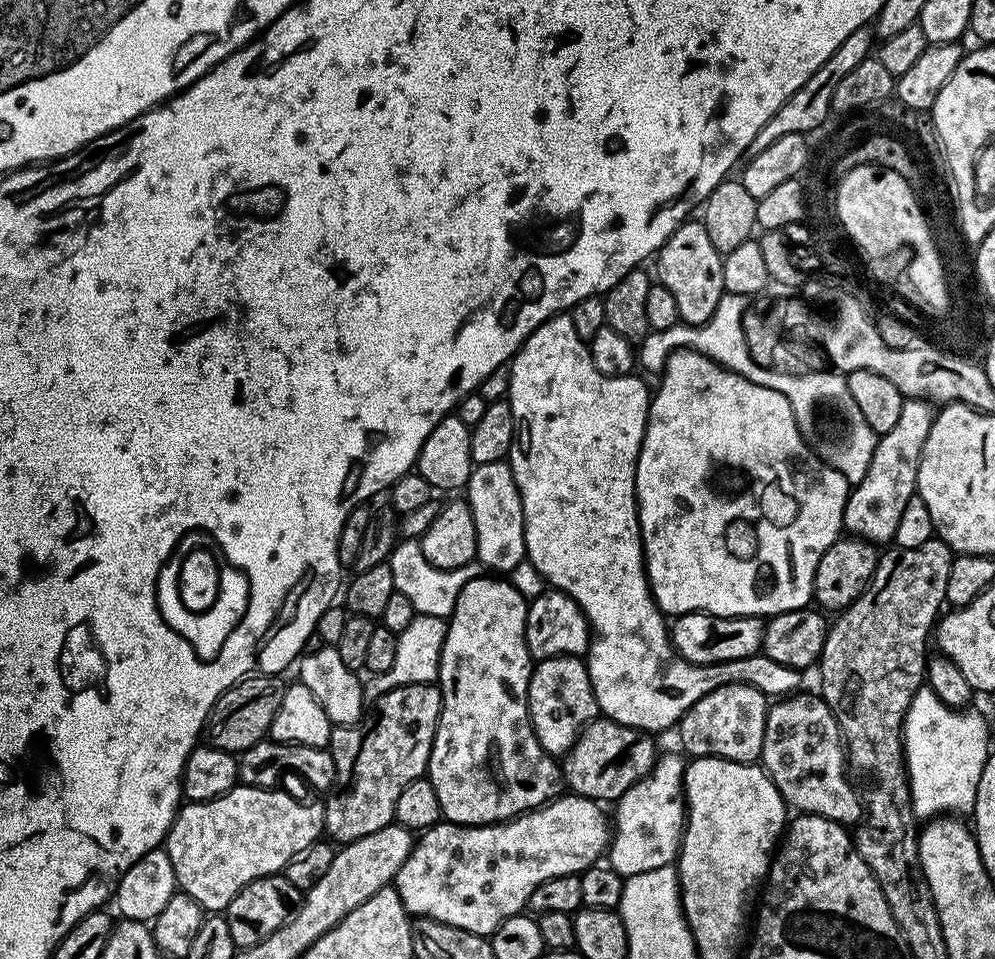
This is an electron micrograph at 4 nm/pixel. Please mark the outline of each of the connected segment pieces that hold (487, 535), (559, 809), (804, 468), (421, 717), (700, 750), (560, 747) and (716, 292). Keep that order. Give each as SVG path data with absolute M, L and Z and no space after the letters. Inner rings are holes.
M504 460L475 465L468 479L466 499L474 516L474 535L478 537L476 560L489 573L512 573L526 558L522 498L514 482L512 465Z
M564 794L545 804L542 808L533 808L531 812L525 812L522 816L517 816L498 824L473 826L470 824L441 822L432 828L425 828L419 833L418 839L413 843L410 854L406 858L406 862L402 862L402 870L398 870L396 875L394 886L398 890L398 898L402 898L402 906L408 912L409 917L419 918L425 916L431 920L442 922L446 926L461 928L485 938L491 937L492 932L498 930L498 926L502 921L511 916L521 915L528 908L530 894L539 884L562 874L574 876L584 873L601 859L599 858L600 855L602 857L605 855L606 849L610 844L610 824L609 821L608 824L604 821L604 812L600 808L603 807L595 800L587 800L586 797L575 794Z
M679 348L679 350L673 352L672 357L665 362L664 371L659 380L660 385L654 388L654 395L651 397L648 406L648 425L644 431L644 441L640 447L640 453L636 459L636 510L640 513L640 537L644 543L644 569L648 572L648 588L656 599L657 608L668 618L685 616L688 612L708 612L712 616L758 616L761 618L771 618L782 614L786 610L798 610L799 608L809 607L812 600L814 574L818 570L818 562L826 549L841 535L844 527L844 507L848 501L850 491L850 485L846 482L846 478L842 478L842 474L838 470L834 470L825 460L820 459L816 455L811 443L808 445L804 441L807 440L805 433L801 432L800 427L796 424L794 410L790 406L790 402L782 394L778 394L778 390L770 390L766 386L758 386L754 382L742 378L736 372L731 372L729 368L716 364L709 356L703 356L692 348Z
M435 683L430 684L407 684L406 686L398 686L394 690L390 690L386 694L375 697L374 704L376 709L372 713L370 711L360 720L359 723L353 724L352 727L333 727L332 743L330 751L334 758L334 782L330 791L327 793L326 799L323 801L324 806L324 832L332 835L333 841L340 840L341 845L354 842L358 838L366 838L366 834L374 834L374 830L382 830L382 826L393 823L396 815L396 803L398 802L398 794L402 794L402 790L406 790L406 786L410 786L410 782L421 779L428 771L428 759L430 758L430 750L434 742L434 734L436 733L436 723L440 717L440 689Z
M723 684L713 692L708 692L698 702L690 706L678 725L680 744L689 757L717 756L723 760L733 760L739 764L759 761L762 738L766 734L766 714L769 697L759 688L749 684Z
M579 655L546 657L544 660L535 661L532 677L528 683L528 717L542 750L546 750L553 758L563 758L574 746L574 742L579 738L583 728L590 721L597 719L597 716L598 709L590 682L588 665Z
M695 219L679 224L654 257L655 279L670 290L681 321L693 326L710 322L710 318L714 318L714 310L718 310L718 302L722 302L725 294L722 282L724 256L716 249L714 242L710 242L706 226Z

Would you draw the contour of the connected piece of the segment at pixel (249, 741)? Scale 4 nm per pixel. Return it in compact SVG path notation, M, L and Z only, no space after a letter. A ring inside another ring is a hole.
M253 674L245 676L224 691L208 716L207 743L218 750L239 754L265 739L270 730L270 722L274 722L274 714L278 714L285 690L285 685L276 680L279 679L272 674Z

